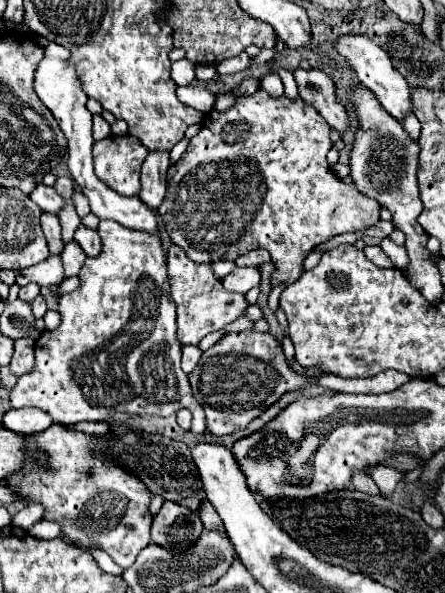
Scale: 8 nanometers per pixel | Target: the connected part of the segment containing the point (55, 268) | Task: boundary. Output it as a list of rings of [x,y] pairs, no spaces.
[[[51,255],[47,261],[37,263],[35,267],[23,269],[17,273],[17,285],[27,285],[27,283],[39,283],[41,287],[51,287],[57,285],[65,277],[63,273],[63,261],[59,255]]]

